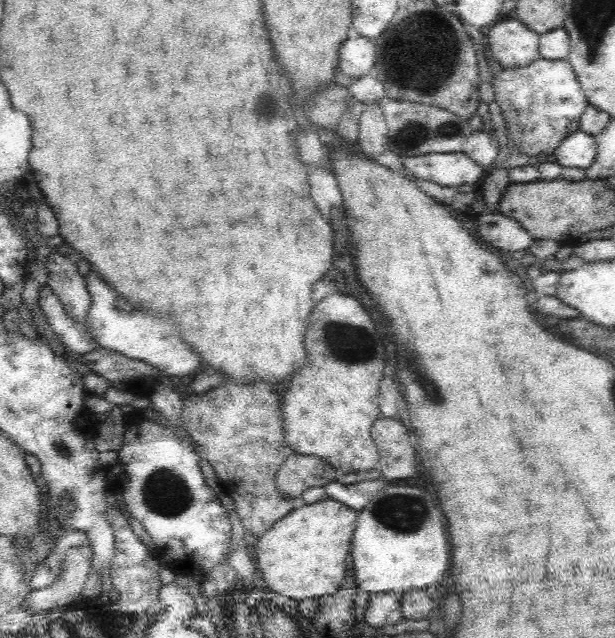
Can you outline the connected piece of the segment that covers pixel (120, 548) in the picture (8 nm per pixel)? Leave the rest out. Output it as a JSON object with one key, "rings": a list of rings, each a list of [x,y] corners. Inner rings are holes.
{"rings":[[[109,506],[106,513],[115,535],[115,556],[110,566],[115,612],[133,616],[141,614],[159,602],[159,590],[164,586],[159,580],[159,562],[133,533],[127,518],[119,512],[119,508]]]}

